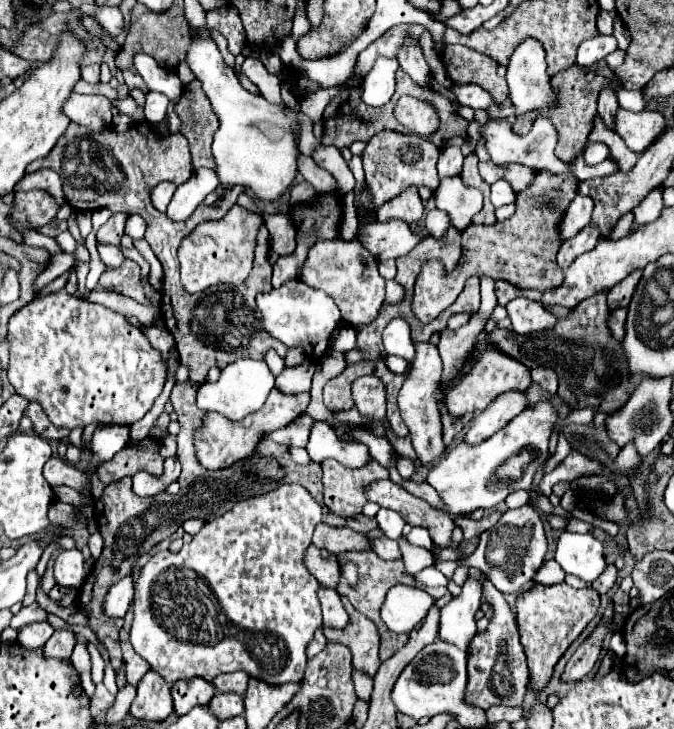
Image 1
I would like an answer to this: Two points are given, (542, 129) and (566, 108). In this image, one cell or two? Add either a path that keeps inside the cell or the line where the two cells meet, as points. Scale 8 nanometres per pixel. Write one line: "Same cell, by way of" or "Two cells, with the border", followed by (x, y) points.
Two cells, with the border (539, 117), (548, 118), (556, 128), (558, 143), (556, 145), (555, 154), (559, 158), (559, 160), (567, 164), (578, 157)

